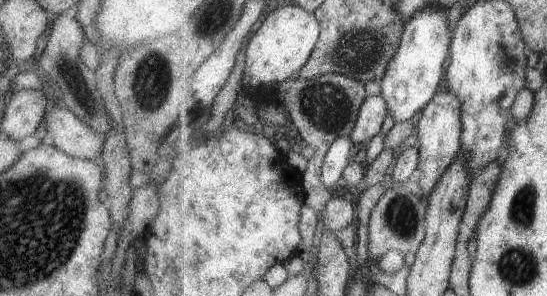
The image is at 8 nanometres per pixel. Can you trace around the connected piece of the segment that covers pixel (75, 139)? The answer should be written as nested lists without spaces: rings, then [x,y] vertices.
[[[60,103],[50,109],[44,121],[57,149],[71,157],[98,162],[105,139],[102,133],[90,128]]]

